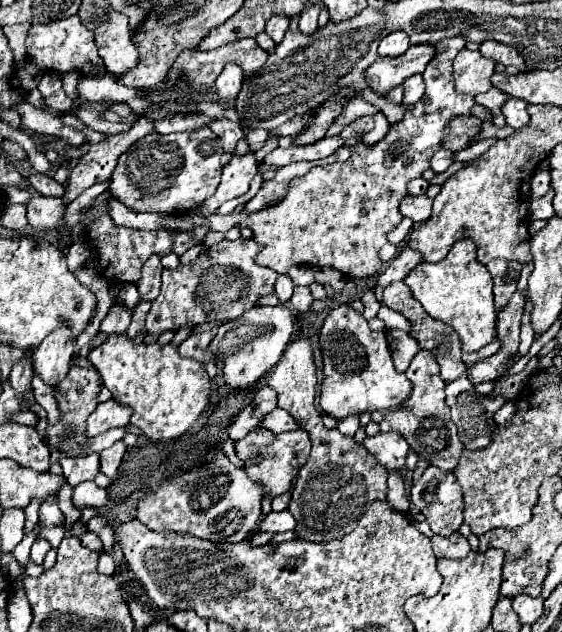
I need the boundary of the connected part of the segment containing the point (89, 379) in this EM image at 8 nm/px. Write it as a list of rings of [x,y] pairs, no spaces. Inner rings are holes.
[[[72,366],[66,380],[62,380],[62,386],[56,388],[56,400],[58,400],[58,408],[60,408],[60,422],[56,426],[48,426],[46,428],[46,440],[50,446],[58,448],[58,450],[70,450],[74,454],[76,446],[80,442],[86,440],[86,416],[96,408],[96,394],[100,392],[100,384],[98,384],[100,376],[96,370],[88,370],[88,368],[80,368],[80,366]]]

